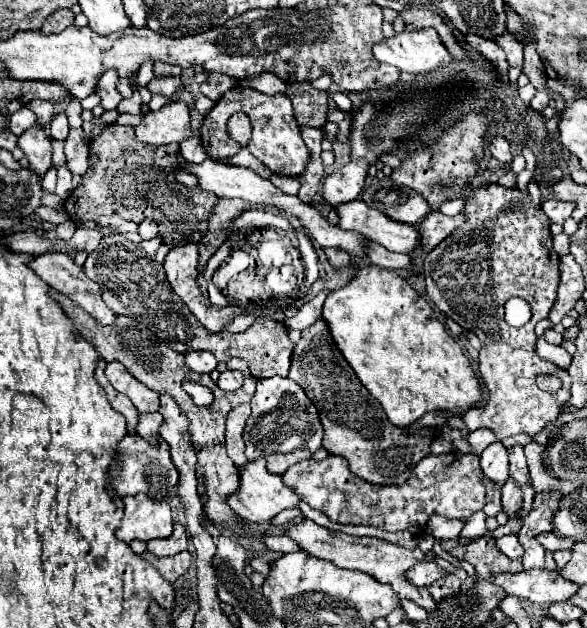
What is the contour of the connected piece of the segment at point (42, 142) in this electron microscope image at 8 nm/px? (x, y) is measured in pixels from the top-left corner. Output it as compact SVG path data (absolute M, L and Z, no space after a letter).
M37 120L25 134L19 136L19 148L25 152L31 168L45 174L51 166L51 138L45 134L43 124Z

